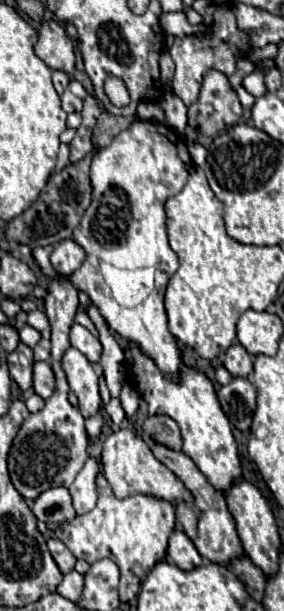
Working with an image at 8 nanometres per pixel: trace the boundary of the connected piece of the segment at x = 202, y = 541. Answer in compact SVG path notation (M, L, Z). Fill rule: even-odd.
M154 444L152 448L154 456L164 464L168 466L180 480L182 484L186 486L186 490L192 494L192 500L194 502L180 502L176 506L176 518L178 522L184 526L184 532L190 536L190 540L194 542L196 550L208 558L210 562L218 562L218 564L228 564L232 558L240 558L244 554L242 550L242 542L238 538L238 532L236 532L236 526L234 526L234 518L232 514L228 512L228 506L226 506L226 498L220 490L216 490L208 480L206 476L198 470L198 466L192 462L190 456L186 456L184 452L176 452L176 450L170 450L162 444Z

